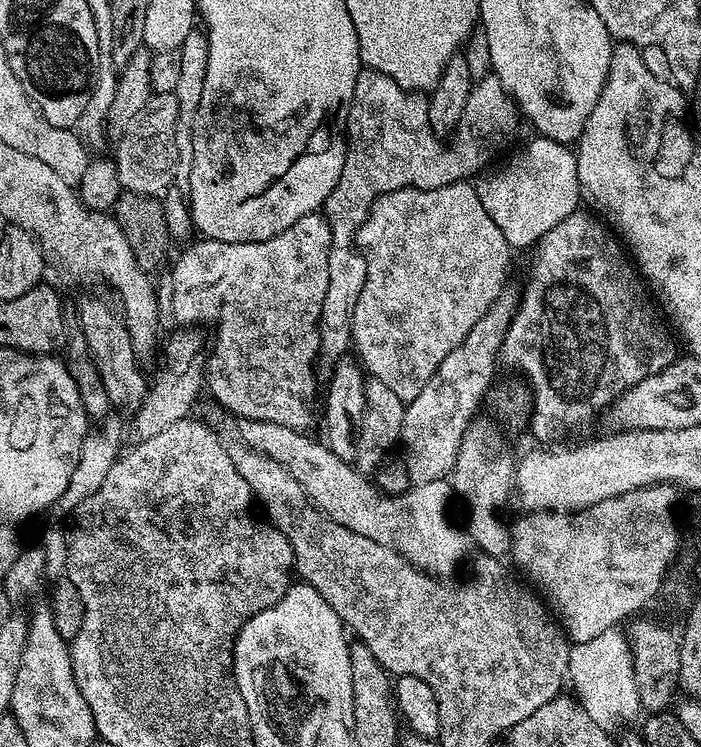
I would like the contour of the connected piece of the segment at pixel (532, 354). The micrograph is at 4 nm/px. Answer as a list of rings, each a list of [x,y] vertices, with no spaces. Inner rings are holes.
[[[577,210],[566,218],[562,218],[562,222],[558,222],[558,226],[554,226],[554,230],[547,232],[535,252],[536,257],[533,258],[532,265],[528,268],[528,277],[524,280],[524,293],[522,291],[519,293],[516,313],[510,322],[510,330],[506,330],[506,338],[500,347],[499,363],[517,368],[521,372],[521,374],[519,373],[521,377],[528,376],[526,384],[532,397],[530,429],[532,428],[533,434],[540,440],[558,440],[564,435],[568,436],[571,432],[578,431],[579,428],[586,427],[595,418],[596,412],[603,413],[608,405],[613,404],[627,388],[634,387],[635,384],[642,382],[652,373],[660,372],[663,368],[668,367],[673,360],[677,359],[677,341],[674,339],[673,333],[666,327],[665,321],[658,315],[629,253],[622,247],[621,241],[610,231],[609,225],[603,219],[593,215],[591,211]]]

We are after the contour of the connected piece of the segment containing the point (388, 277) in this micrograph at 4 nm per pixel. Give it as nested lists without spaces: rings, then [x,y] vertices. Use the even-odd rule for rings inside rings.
[[[457,182],[437,188],[403,188],[382,194],[374,202],[372,209],[368,211],[366,222],[362,222],[362,226],[356,231],[355,245],[366,262],[366,280],[362,286],[362,292],[358,294],[352,318],[352,342],[355,355],[371,379],[390,386],[390,390],[394,390],[394,394],[398,394],[398,398],[402,398],[405,402],[413,400],[418,398],[422,386],[426,386],[426,382],[430,382],[430,378],[434,378],[434,370],[438,370],[438,366],[442,366],[446,354],[450,354],[450,350],[454,350],[454,346],[458,346],[462,342],[462,338],[466,338],[466,334],[470,334],[474,322],[478,322],[478,318],[482,318],[482,314],[486,314],[486,310],[490,310],[490,306],[498,298],[498,294],[505,291],[504,279],[508,276],[508,255],[510,255],[508,243],[506,238],[502,238],[502,230],[498,230],[498,226],[494,226],[494,218],[490,218],[490,214],[486,214],[486,206],[482,206],[475,187],[468,182]]]

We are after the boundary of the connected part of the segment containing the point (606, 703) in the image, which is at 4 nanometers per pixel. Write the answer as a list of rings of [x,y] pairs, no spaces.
[[[619,627],[598,634],[598,638],[590,638],[590,642],[571,645],[568,680],[586,714],[605,730],[611,729],[615,720],[632,720],[638,713],[640,699],[634,686],[632,651],[627,635]]]

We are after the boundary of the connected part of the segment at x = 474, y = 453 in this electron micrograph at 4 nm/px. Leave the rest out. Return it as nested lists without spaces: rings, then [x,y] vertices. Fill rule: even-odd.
[[[474,418],[468,423],[464,437],[460,442],[458,456],[450,473],[450,481],[455,495],[468,507],[466,531],[475,547],[481,548],[488,556],[509,555],[512,537],[509,525],[504,525],[500,511],[504,508],[508,496],[514,492],[514,456],[508,453],[504,445],[504,436],[493,419]]]

